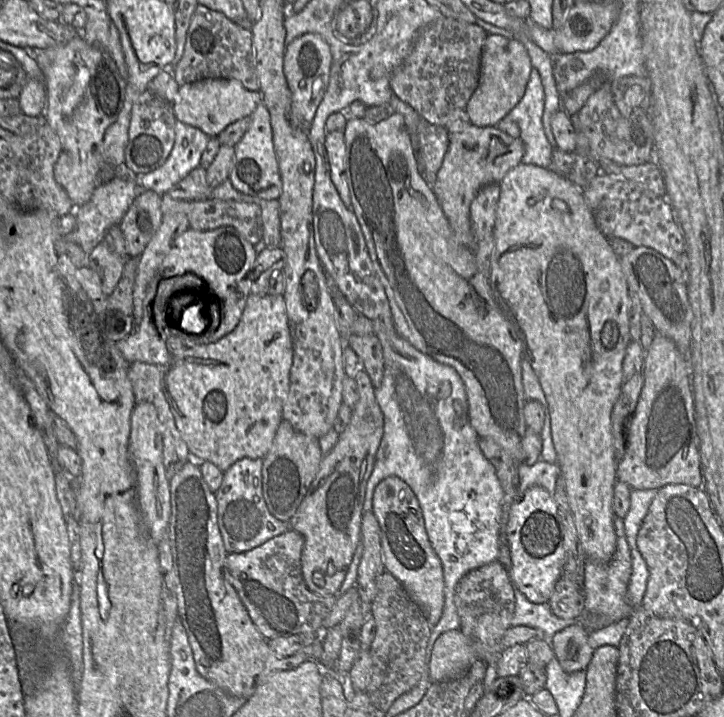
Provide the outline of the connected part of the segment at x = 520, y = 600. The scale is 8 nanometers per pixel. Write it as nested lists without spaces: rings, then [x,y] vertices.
[[[514,587],[515,610],[511,620],[511,627],[528,626],[538,629],[544,640],[549,640],[558,631],[574,624],[577,619],[561,619],[556,617],[548,603],[535,604],[529,601]]]

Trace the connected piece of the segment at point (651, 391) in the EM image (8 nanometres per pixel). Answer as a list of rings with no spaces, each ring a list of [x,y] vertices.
[[[656,333],[645,351],[642,374],[644,383],[630,419],[625,452],[616,466],[617,480],[635,490],[670,484],[703,488],[689,359],[671,339]]]

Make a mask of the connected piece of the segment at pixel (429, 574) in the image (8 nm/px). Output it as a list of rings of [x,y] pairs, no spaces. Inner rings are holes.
[[[388,476],[375,487],[372,511],[380,526],[384,569],[403,585],[420,607],[429,626],[434,627],[440,620],[444,607],[443,567],[429,541],[414,492],[399,477]]]

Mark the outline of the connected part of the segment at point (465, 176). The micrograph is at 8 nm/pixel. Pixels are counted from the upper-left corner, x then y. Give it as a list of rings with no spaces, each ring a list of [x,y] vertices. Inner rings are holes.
[[[468,123],[459,131],[449,133],[449,144],[441,167],[439,168],[432,190],[446,216],[456,240],[475,252],[475,239],[470,223],[470,204],[477,192],[489,183],[500,183],[504,176],[517,166],[524,154],[524,144],[521,139],[513,138],[499,130],[496,126],[478,127]]]

